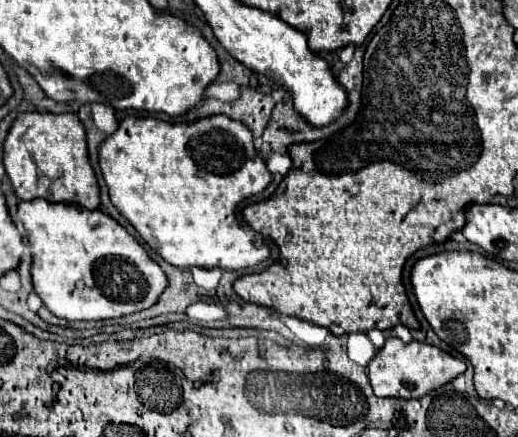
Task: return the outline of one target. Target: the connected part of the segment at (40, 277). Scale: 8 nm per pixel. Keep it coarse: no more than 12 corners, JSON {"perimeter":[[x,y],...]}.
{"perimeter":[[19,202],[65,320],[151,308],[167,276],[109,214]]}

